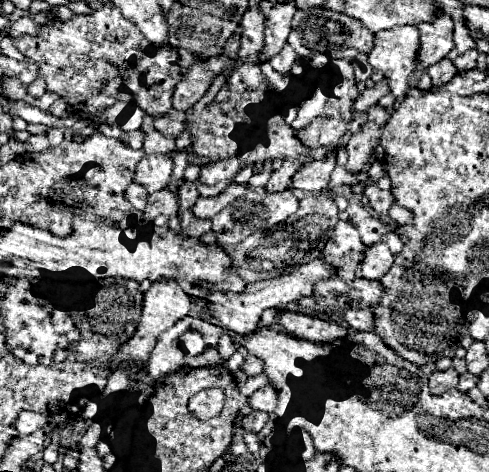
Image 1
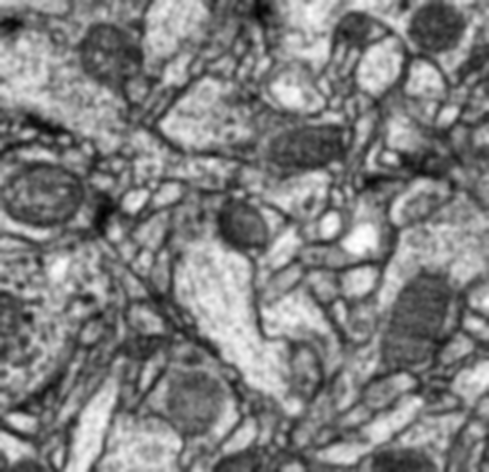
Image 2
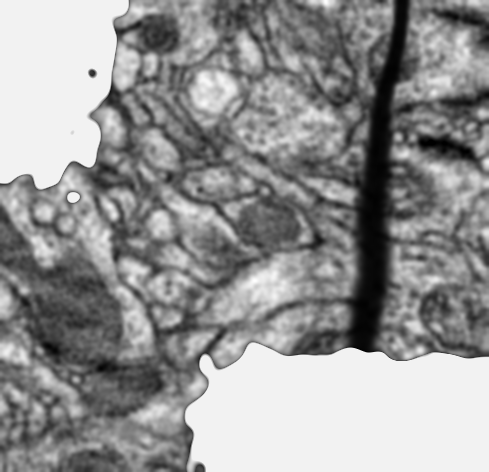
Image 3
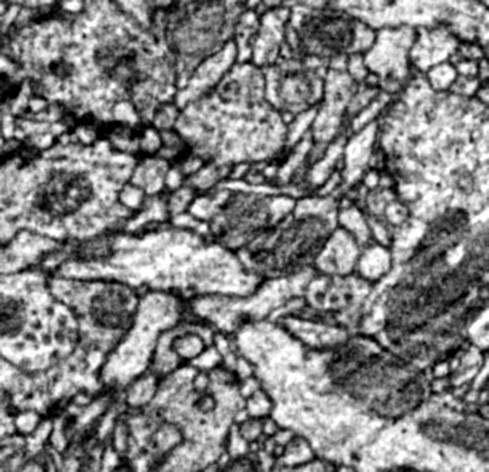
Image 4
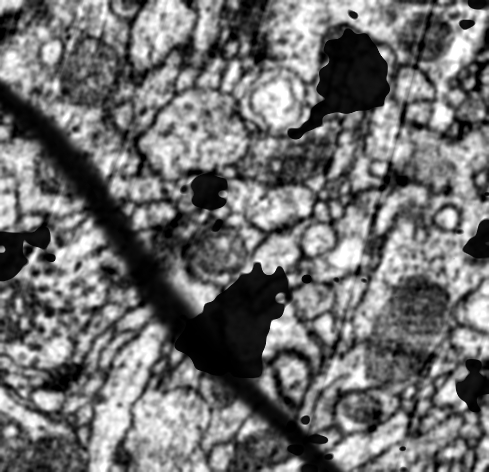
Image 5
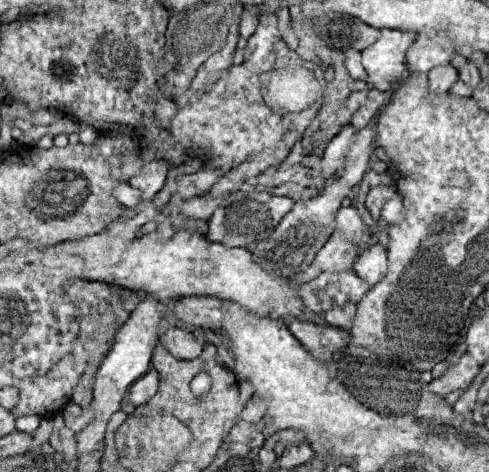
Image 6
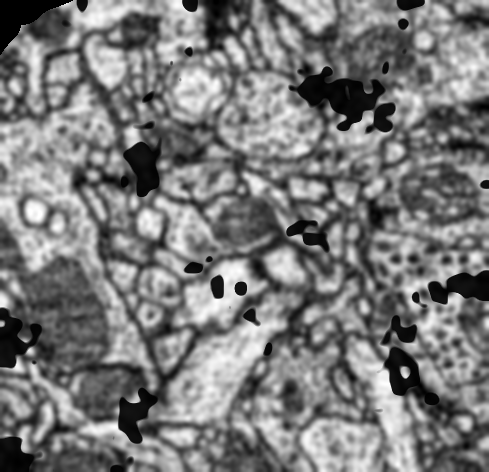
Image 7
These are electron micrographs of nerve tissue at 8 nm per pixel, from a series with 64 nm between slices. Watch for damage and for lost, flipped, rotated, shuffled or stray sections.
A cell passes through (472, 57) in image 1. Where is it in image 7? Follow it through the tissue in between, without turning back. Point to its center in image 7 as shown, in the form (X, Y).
(16, 83)

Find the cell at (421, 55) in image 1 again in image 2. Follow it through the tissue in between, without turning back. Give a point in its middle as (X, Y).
(425, 81)

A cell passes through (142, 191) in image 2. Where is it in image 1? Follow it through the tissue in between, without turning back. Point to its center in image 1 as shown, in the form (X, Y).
(154, 172)

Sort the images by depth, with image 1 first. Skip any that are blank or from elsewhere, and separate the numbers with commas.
1, 4, 6, 3, 7, 5, 2

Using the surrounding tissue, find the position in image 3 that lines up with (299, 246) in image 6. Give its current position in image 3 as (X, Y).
(211, 249)

